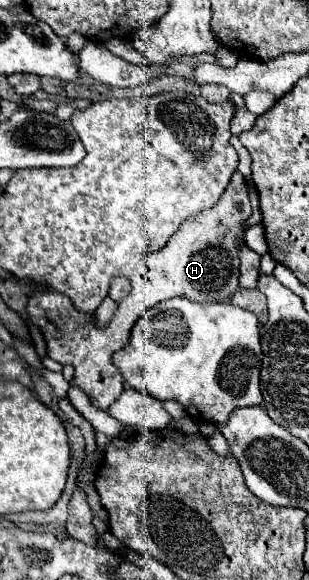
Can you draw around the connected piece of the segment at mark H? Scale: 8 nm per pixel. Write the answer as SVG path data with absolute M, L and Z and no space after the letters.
M237 171L231 177L221 201L213 209L191 217L159 253L151 255L151 277L133 279L131 293L119 303L111 323L105 329L95 327L93 315L77 313L65 295L45 291L43 295L33 295L29 299L29 319L41 331L47 345L47 355L57 363L71 365L75 369L75 385L89 395L97 409L107 411L107 407L123 393L121 371L113 365L111 357L117 349L123 349L129 343L131 331L145 309L173 297L185 297L195 303L231 301L231 295L239 289L239 249L243 247L243 237L247 231L243 221L249 217L251 207L247 197L247 181Z

